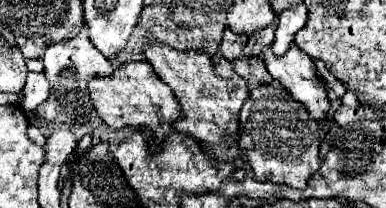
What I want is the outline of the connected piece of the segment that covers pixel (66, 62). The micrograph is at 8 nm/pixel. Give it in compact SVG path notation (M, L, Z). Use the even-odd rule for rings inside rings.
M84 23L80 33L74 39L60 41L44 51L44 69L50 81L50 97L42 103L36 113L42 119L58 121L58 123L86 123L92 113L92 103L86 93L86 81L94 75L108 75L112 73L112 63L94 47L88 37L88 25ZM74 93L82 93L84 99L74 99Z

